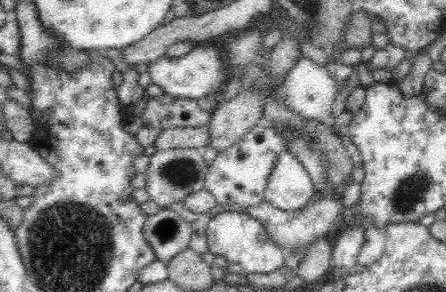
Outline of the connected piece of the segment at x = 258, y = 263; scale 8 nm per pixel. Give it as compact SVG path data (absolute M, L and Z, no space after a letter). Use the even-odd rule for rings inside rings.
M236 209L213 215L206 231L208 252L222 255L228 263L240 263L244 273L270 273L283 265L286 251L272 242L264 225Z

